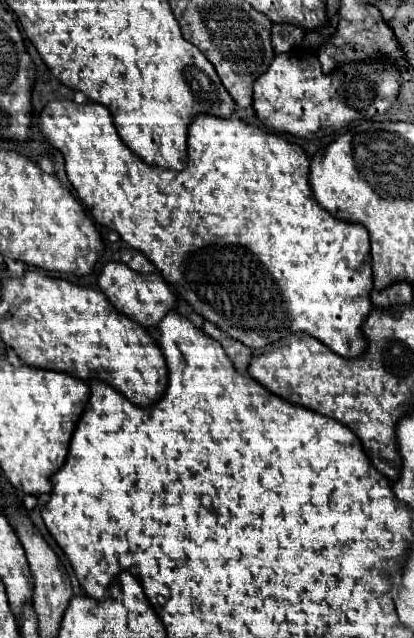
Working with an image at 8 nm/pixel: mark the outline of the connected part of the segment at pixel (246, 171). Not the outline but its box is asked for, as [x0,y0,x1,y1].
[41,100,373,358]

